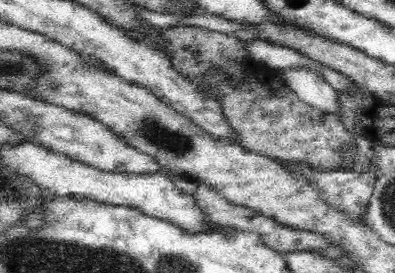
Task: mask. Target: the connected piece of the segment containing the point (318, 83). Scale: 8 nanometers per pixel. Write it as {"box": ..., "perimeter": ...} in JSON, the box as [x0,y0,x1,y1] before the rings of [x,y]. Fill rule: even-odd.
{"box":[284,68,342,120],"perimeter":[[[296,68],[284,71],[285,82],[296,96],[312,109],[333,113],[342,120],[339,94],[325,81],[320,73],[312,69]]]}

